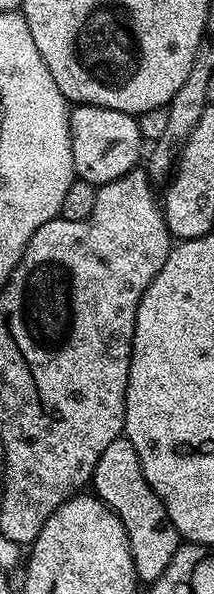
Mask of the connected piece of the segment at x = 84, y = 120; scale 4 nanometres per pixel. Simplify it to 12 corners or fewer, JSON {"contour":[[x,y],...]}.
{"contour":[[74,105],[70,146],[77,180],[120,179],[143,156],[124,111]]}

